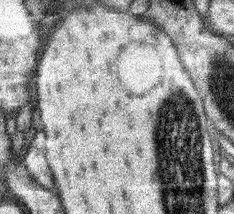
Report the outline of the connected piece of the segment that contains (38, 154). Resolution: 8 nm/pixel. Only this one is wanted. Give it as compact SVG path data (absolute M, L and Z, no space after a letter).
M37 131L25 155L24 164L38 183L54 192L54 188L57 188L57 186L54 182L53 170L50 170L48 160L46 160L46 152L44 152L46 141L47 134Z

